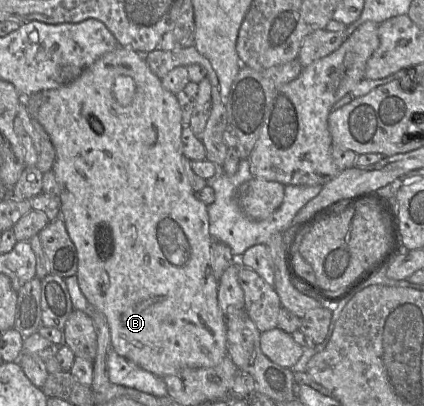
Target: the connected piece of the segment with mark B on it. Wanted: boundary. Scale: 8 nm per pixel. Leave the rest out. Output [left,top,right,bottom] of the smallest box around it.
[22,45,227,378]

